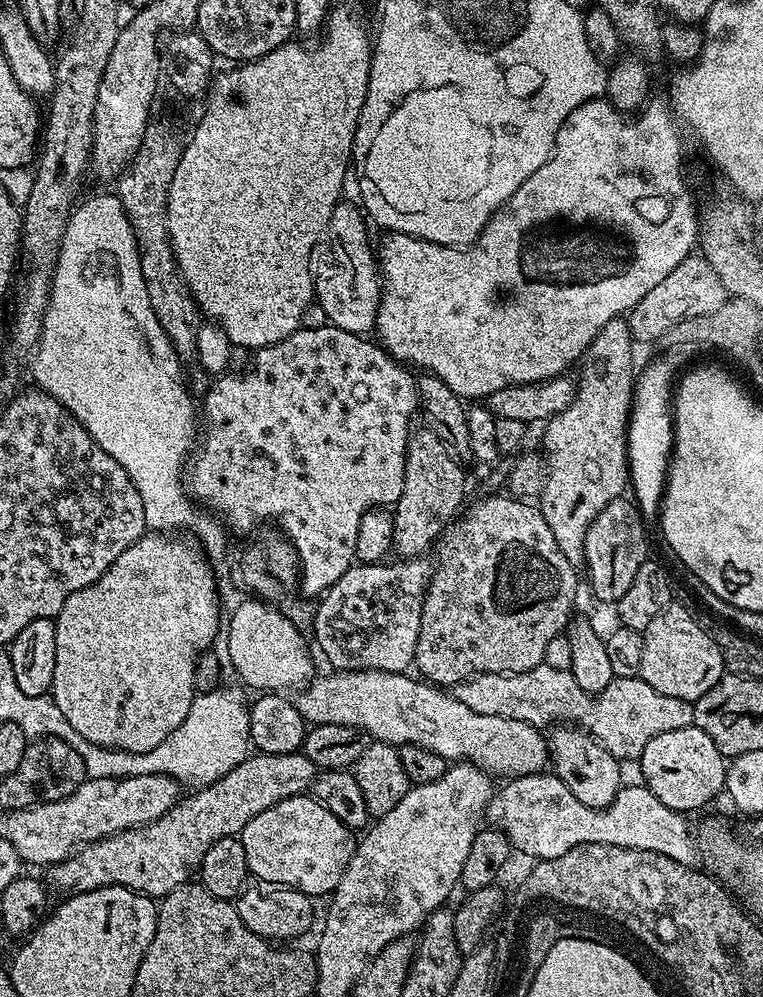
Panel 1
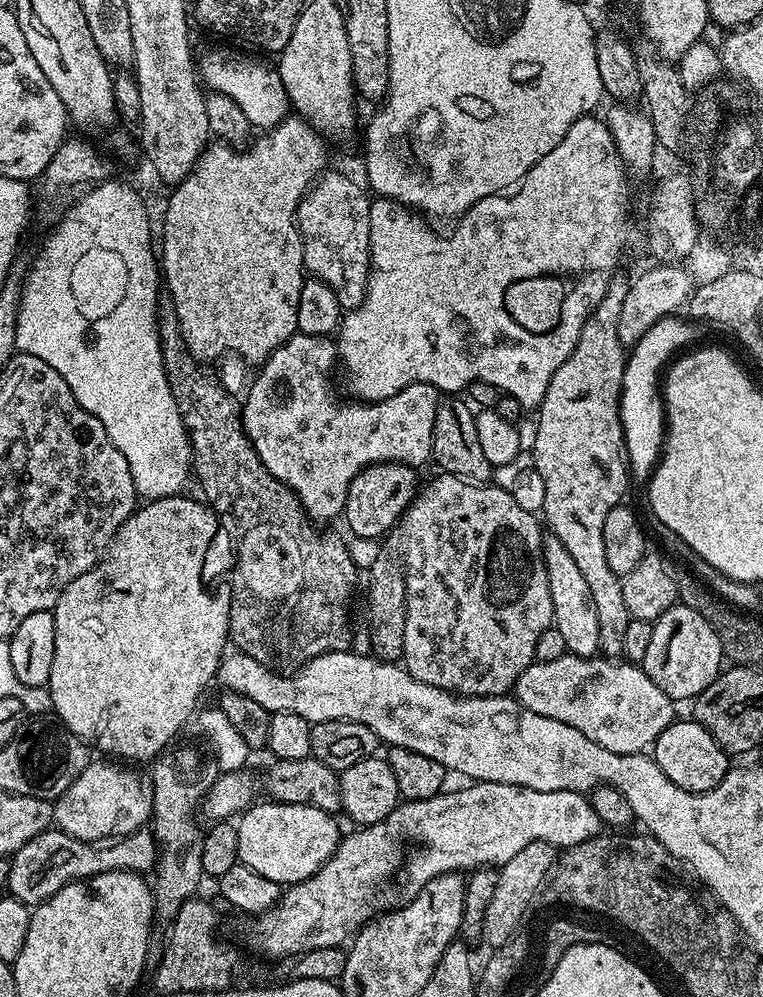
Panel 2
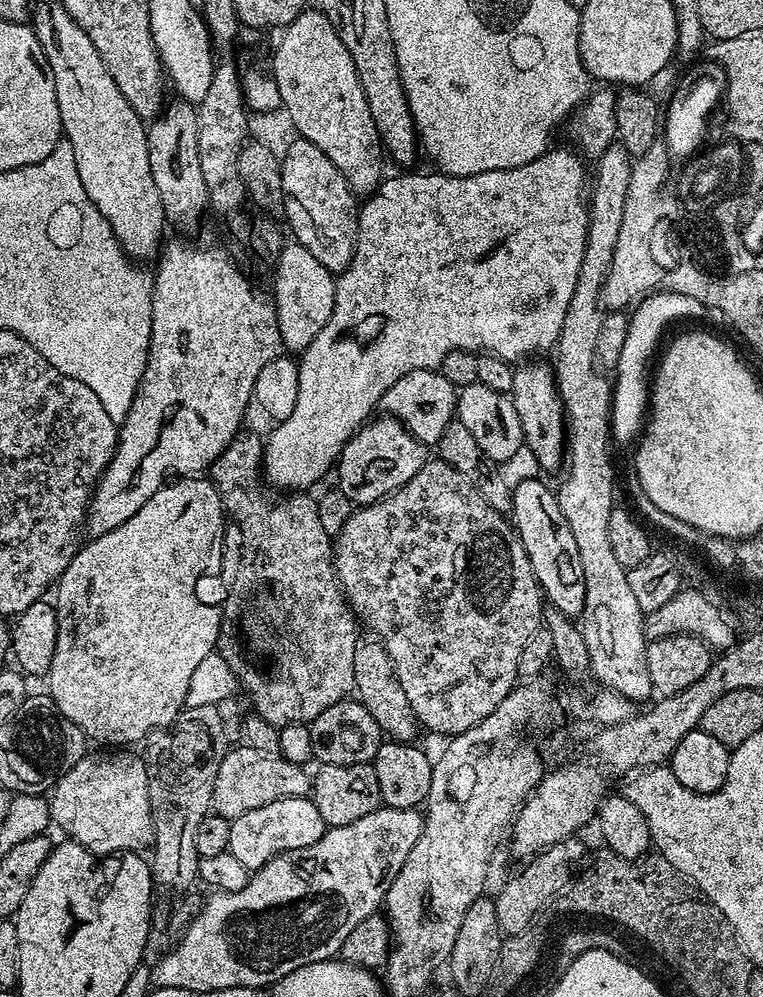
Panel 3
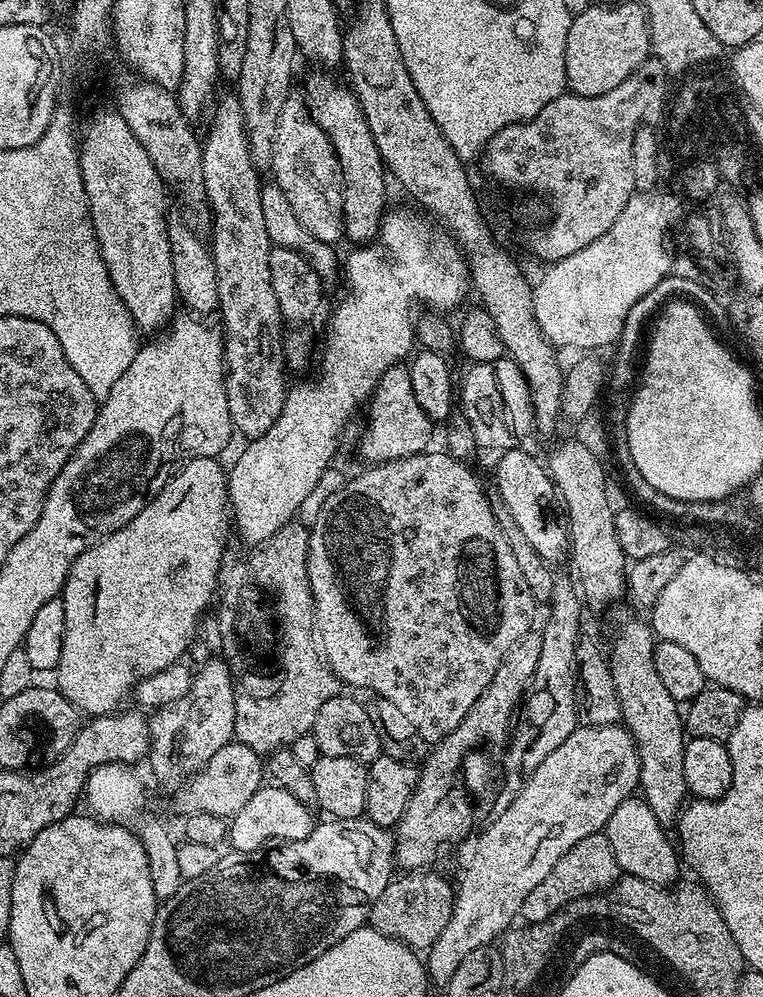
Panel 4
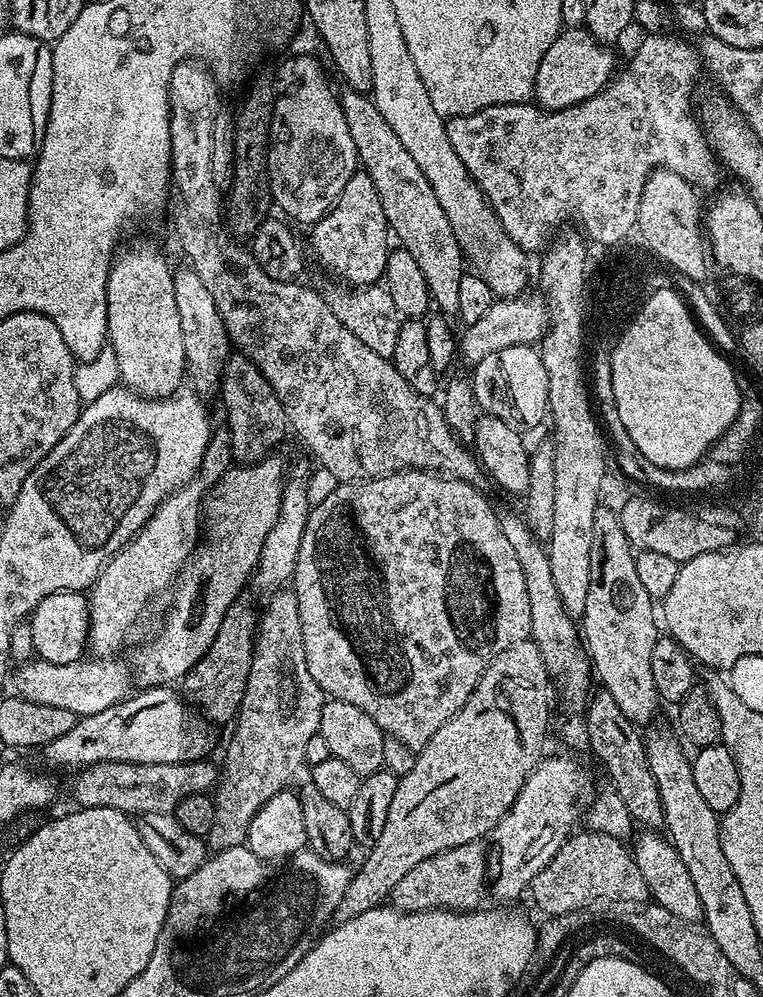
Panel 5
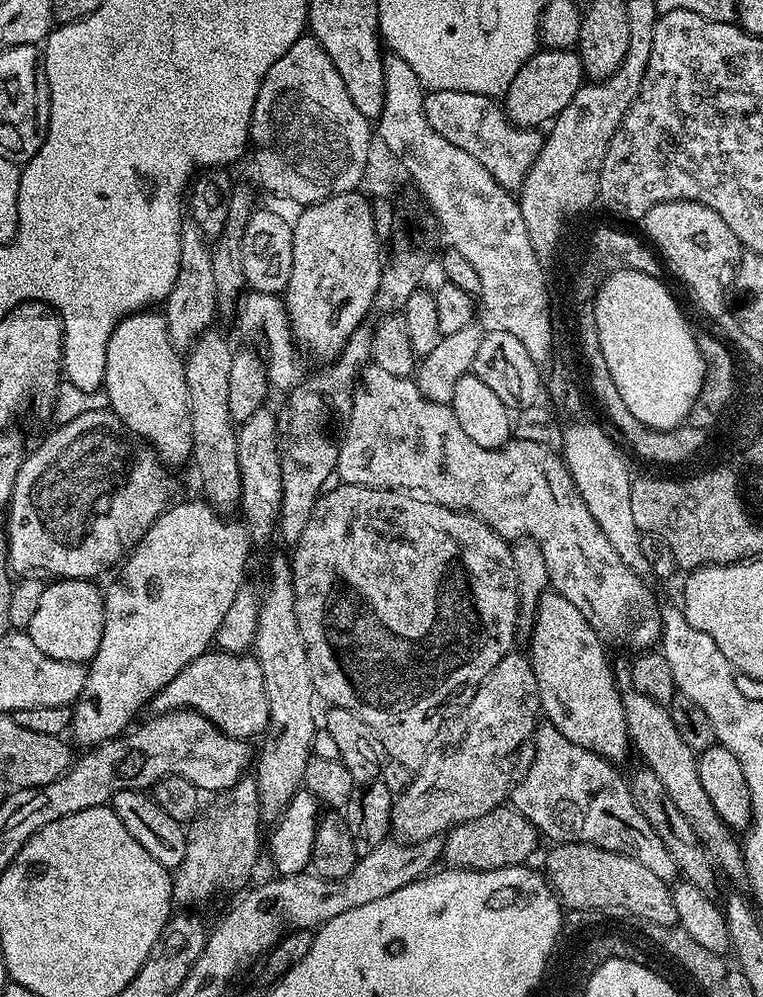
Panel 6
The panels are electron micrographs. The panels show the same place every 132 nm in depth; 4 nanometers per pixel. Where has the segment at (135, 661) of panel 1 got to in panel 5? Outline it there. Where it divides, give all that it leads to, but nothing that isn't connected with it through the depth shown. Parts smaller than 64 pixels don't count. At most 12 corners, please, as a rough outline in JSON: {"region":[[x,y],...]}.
{"region":[[213,427],[200,469],[108,560],[88,647],[112,658],[202,536],[204,495],[234,467]]}

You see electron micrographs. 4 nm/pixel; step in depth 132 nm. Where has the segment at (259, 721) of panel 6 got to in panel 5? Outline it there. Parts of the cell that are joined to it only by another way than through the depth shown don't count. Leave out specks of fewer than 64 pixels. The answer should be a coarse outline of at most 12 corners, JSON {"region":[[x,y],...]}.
{"region":[[168,686],[81,716],[52,764],[185,764],[213,725]]}

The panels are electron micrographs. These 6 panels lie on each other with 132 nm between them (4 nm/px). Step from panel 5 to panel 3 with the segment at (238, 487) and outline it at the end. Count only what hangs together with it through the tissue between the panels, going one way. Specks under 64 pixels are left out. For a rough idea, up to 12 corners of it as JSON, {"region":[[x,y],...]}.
{"region":[[389,175],[262,475],[308,490],[402,374],[555,349],[590,176]]}

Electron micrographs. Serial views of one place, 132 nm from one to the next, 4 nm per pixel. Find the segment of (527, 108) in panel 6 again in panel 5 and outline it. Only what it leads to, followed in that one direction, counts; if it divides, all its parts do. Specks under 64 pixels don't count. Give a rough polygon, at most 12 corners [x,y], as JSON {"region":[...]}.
{"region":[[585,27],[564,28],[538,66],[553,112],[608,87],[618,68]]}

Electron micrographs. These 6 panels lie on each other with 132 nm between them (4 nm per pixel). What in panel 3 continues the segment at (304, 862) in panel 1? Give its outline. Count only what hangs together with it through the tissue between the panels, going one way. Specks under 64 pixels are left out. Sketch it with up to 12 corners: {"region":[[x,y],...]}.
{"region":[[278,798],[232,821],[227,851],[255,870],[314,846],[311,798]]}

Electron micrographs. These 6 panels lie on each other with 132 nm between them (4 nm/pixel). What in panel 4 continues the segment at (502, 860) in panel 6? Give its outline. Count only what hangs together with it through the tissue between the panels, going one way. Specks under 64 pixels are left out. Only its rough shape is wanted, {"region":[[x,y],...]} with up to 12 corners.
{"region":[[412,870],[378,894],[368,924],[427,950],[450,922],[454,884]]}

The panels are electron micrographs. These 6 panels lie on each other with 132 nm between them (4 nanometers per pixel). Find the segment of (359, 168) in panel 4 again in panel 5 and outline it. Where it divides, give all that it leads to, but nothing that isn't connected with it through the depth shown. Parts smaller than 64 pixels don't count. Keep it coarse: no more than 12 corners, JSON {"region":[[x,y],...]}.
{"region":[[357,170],[311,225],[312,252],[352,286],[383,277],[390,229]]}

